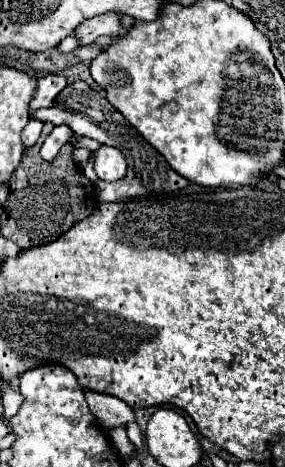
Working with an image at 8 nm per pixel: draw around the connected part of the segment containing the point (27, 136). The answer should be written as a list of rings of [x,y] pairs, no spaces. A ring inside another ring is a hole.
[[[30,119],[28,125],[22,131],[22,143],[24,143],[24,147],[36,145],[36,141],[40,139],[40,131],[42,131],[42,123],[36,121],[36,119]]]

